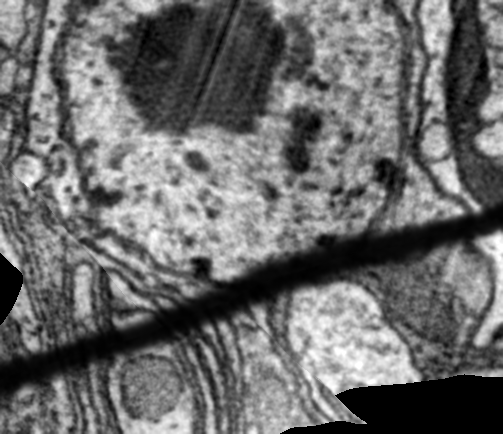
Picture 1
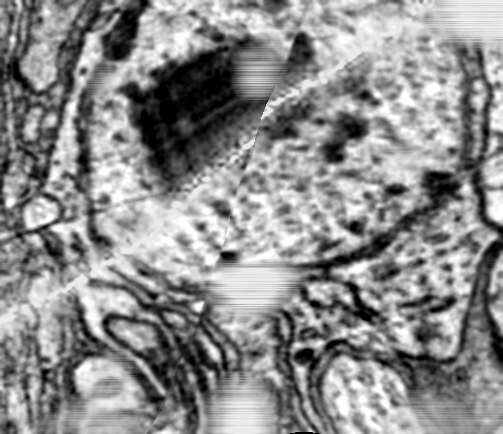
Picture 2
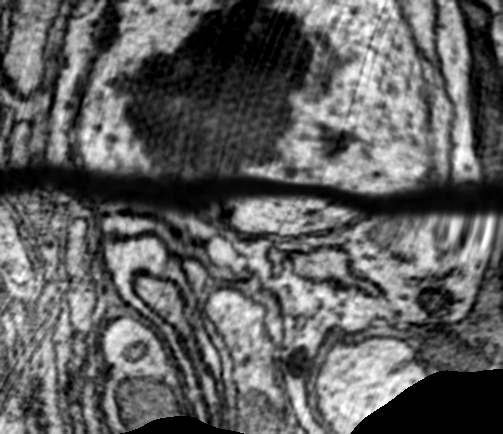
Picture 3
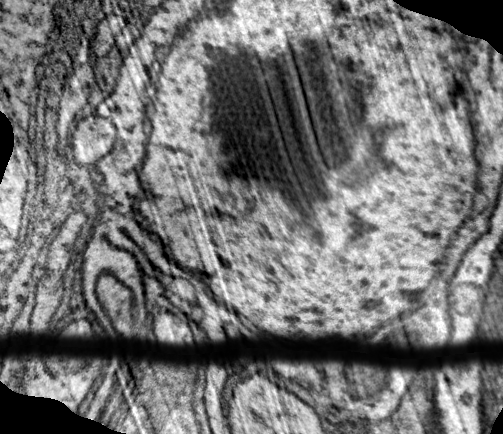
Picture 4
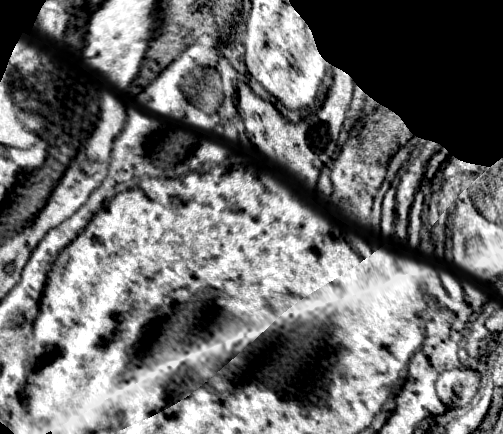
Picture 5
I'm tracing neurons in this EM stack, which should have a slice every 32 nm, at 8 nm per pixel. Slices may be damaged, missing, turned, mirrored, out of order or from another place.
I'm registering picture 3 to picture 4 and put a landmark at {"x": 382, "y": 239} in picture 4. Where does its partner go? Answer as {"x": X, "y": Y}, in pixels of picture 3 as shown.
{"x": 359, "y": 149}

